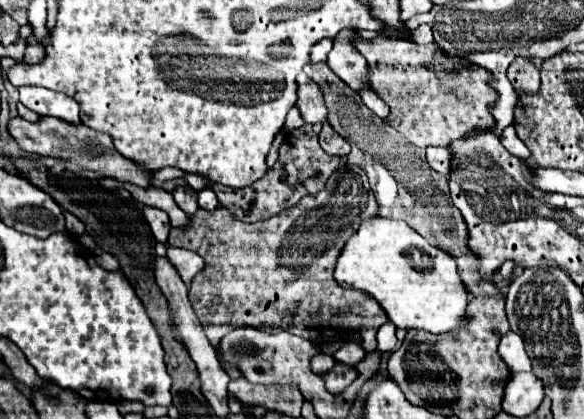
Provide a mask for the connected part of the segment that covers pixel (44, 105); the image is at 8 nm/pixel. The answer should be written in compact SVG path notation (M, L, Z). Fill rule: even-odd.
M21 86L19 94L21 94L21 104L37 112L39 116L57 116L61 120L67 120L69 124L75 126L81 124L79 104L65 94L41 86Z

